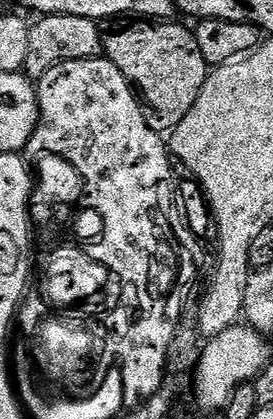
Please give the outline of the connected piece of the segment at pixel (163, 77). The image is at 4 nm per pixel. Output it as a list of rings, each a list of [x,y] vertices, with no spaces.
[[[137,18],[122,23],[125,24],[122,28],[106,31],[103,36],[104,55],[125,75],[140,99],[150,109],[154,108],[149,125],[162,134],[172,133],[187,118],[211,71],[211,65],[203,58],[203,50],[199,50],[196,35],[177,23]]]

